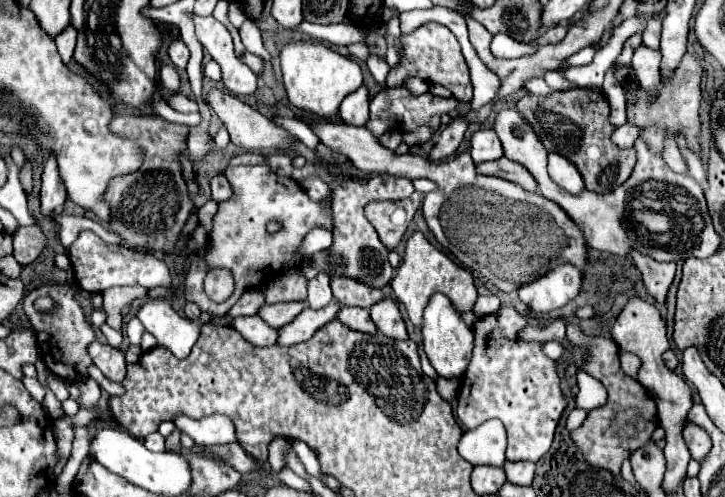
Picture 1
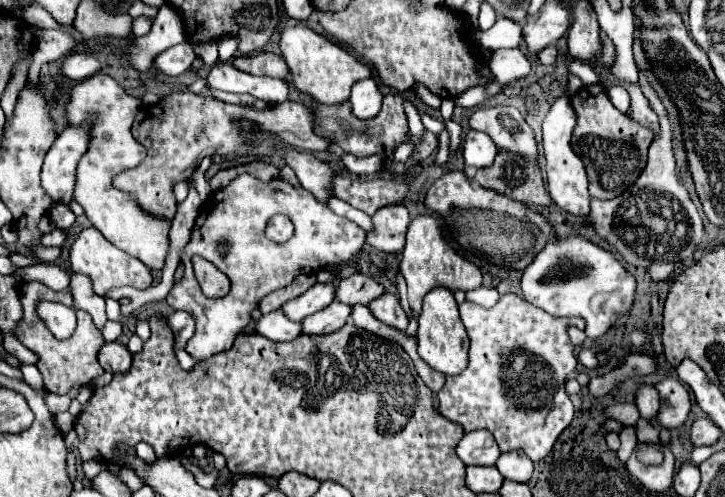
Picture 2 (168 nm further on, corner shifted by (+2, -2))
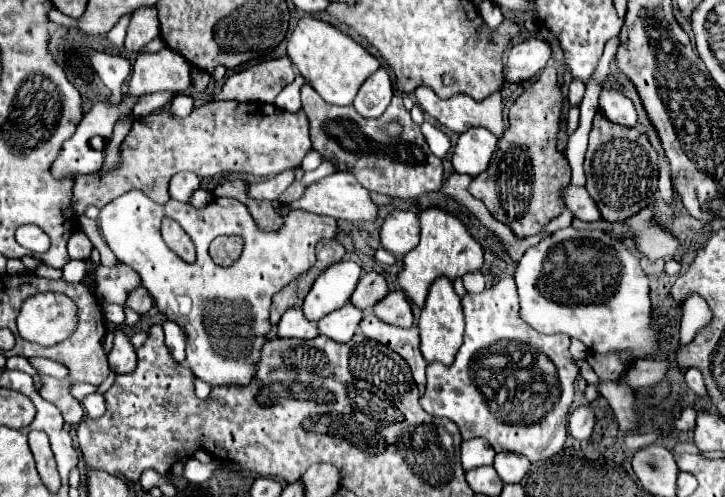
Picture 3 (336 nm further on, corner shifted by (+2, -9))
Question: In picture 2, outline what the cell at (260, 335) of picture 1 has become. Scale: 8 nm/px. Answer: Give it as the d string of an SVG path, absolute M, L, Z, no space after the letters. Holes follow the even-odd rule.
M278 309L262 315L256 323L256 331L270 341L292 341L302 335L302 323L290 321L288 317L284 317L284 311Z

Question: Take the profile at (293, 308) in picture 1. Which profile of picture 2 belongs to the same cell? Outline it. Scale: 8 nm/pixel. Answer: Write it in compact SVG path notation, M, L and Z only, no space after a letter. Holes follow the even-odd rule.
M338 273L332 281L326 281L324 285L316 283L312 285L312 289L308 289L308 293L302 293L300 297L288 301L282 311L288 315L288 319L292 321L302 321L304 317L322 311L324 307L328 307L334 299L336 299L336 281L338 281Z

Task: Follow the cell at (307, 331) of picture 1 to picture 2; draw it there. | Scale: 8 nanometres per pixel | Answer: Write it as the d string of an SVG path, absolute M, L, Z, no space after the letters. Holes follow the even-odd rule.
M332 301L326 309L314 313L302 321L304 333L306 335L334 333L336 329L342 329L342 325L348 321L350 313L352 313L350 305L342 305L340 301Z

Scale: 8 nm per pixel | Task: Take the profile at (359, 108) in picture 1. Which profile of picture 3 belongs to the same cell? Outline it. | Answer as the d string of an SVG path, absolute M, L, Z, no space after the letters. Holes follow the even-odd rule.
M380 68L376 70L358 90L354 98L354 108L364 118L380 118L392 100L392 80L390 74Z

